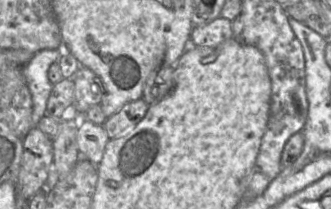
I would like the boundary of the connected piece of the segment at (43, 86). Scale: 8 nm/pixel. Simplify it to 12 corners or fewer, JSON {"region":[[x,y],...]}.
{"region":[[63,46],[38,51],[23,67],[33,102],[32,127],[46,116],[48,70]]}

